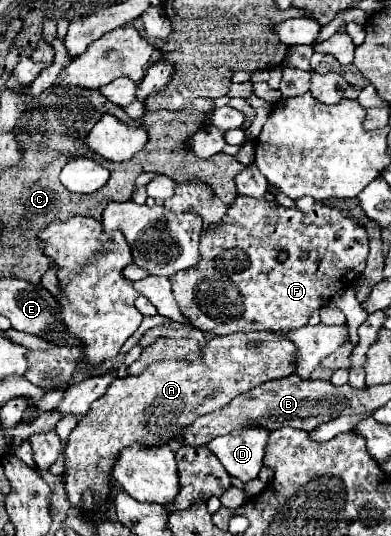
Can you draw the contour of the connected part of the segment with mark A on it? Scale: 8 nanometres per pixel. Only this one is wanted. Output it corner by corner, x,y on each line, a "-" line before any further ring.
251,331
251,333
233,333
225,337
213,337
201,345
201,359
169,359
169,361
153,361
143,373
127,375
123,379
115,379
103,397
99,397
89,413
77,423
73,433
69,435
65,455
65,487
67,497
73,507
81,505
81,493
85,489
93,489
95,507
101,507
111,497
111,467
119,457
121,449
129,447
135,441
143,445
163,445
173,437
181,437
181,429
195,421
197,417
227,405
239,393
249,391
271,379
281,379
293,375
297,369
297,347
291,339
283,337
279,331

